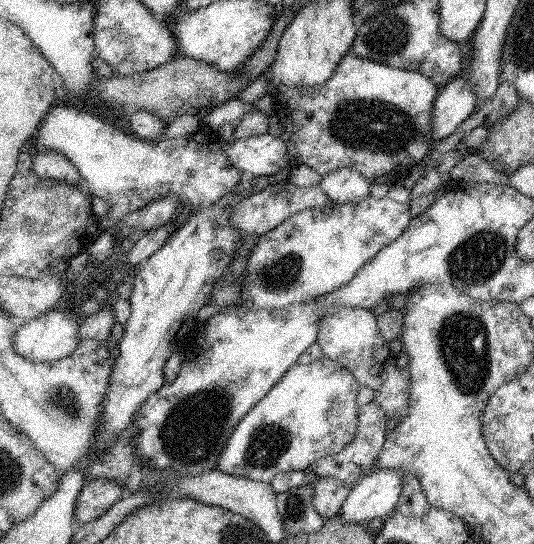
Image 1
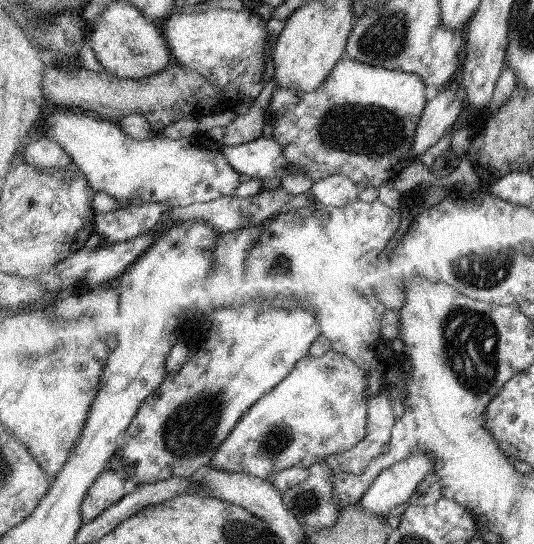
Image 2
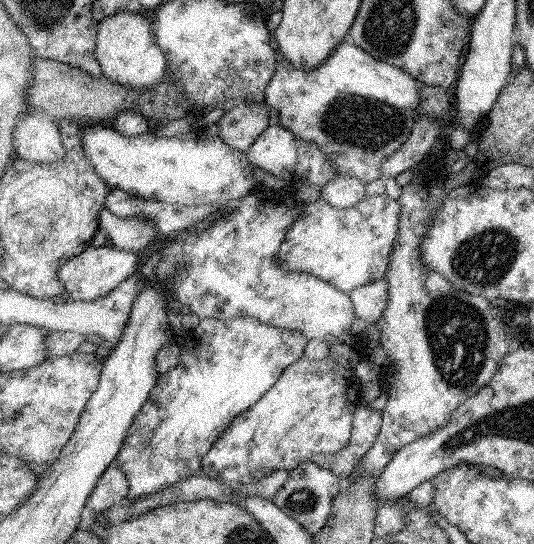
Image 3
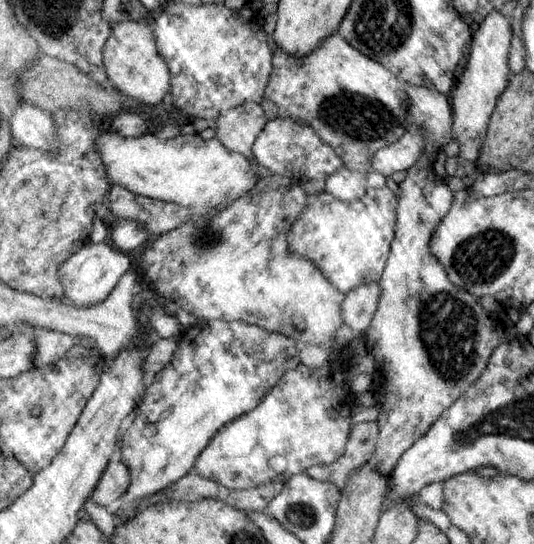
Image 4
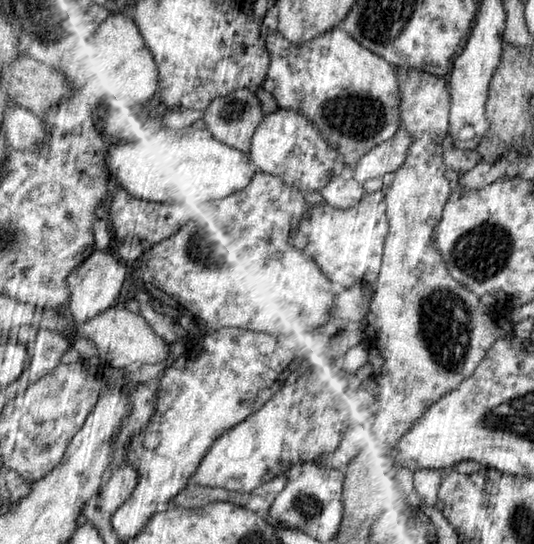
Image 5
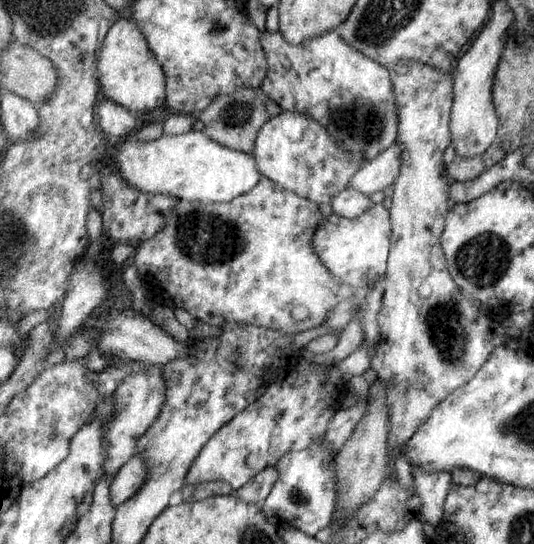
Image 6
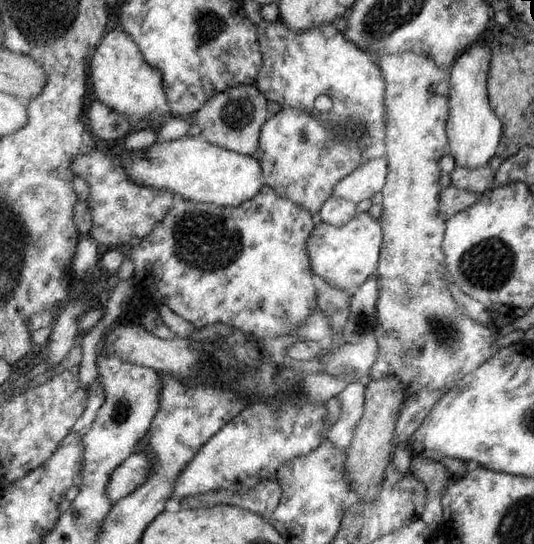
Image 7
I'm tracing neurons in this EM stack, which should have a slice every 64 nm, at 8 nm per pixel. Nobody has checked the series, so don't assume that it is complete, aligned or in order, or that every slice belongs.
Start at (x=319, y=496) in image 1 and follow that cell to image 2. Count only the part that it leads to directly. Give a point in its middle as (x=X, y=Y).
(x=462, y=348)

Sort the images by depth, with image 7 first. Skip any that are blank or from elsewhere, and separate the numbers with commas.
7, 6, 5, 4, 3, 2, 1

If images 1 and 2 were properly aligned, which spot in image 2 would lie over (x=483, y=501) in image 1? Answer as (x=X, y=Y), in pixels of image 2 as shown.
(x=496, y=492)

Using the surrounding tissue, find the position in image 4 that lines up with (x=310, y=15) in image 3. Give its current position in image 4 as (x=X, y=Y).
(x=304, y=12)

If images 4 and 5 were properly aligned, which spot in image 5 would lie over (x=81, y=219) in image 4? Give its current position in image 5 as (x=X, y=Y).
(x=85, y=230)

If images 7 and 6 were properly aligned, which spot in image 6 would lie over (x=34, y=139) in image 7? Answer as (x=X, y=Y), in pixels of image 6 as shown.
(x=42, y=140)

